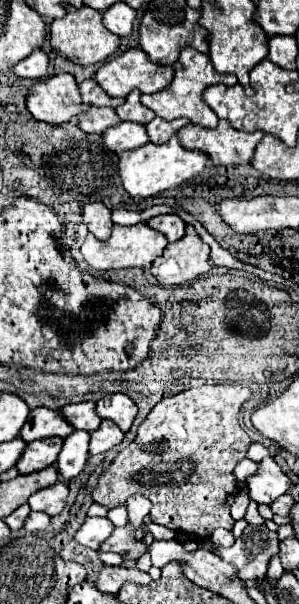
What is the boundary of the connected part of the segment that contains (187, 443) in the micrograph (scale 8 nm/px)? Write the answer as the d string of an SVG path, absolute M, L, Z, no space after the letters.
M205 384L161 400L141 422L135 440L125 450L121 450L113 464L101 474L99 484L93 492L93 500L101 506L115 508L119 504L125 504L129 496L143 494L153 504L151 520L155 524L181 532L195 542L205 542L215 528L225 528L231 532L235 520L231 518L229 510L233 498L239 492L233 468L247 456L247 450L251 446L251 438L239 424L239 410L251 398L251 388L243 384Z

